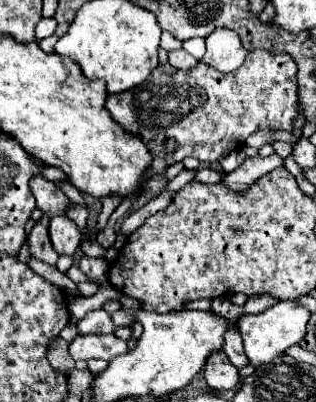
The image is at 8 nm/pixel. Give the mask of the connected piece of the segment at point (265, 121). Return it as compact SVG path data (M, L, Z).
M251 50L245 62L235 72L217 72L207 64L199 62L195 70L177 70L171 64L159 64L149 78L123 92L113 94L105 100L105 108L113 116L117 124L123 126L125 132L139 136L149 148L153 162L145 173L146 182L149 178L161 174L171 164L183 162L185 158L197 158L199 162L219 162L221 156L237 150L249 134L261 128L269 130L291 130L293 120L297 116L297 70L295 62L289 54L271 54L265 50Z

